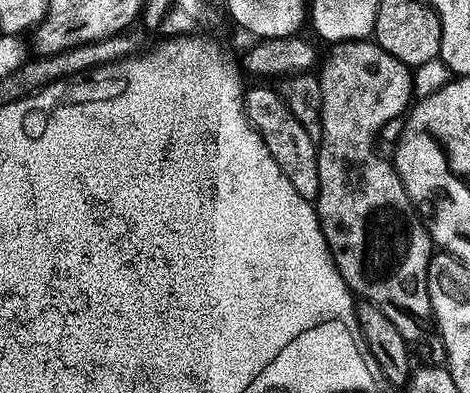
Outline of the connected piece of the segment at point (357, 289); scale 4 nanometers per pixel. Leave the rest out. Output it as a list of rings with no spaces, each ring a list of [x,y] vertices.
[[[346,40],[336,42],[330,49],[331,51],[328,52],[327,59],[323,62],[323,71],[318,71],[317,74],[319,79],[319,98],[321,99],[317,109],[319,112],[319,124],[323,129],[323,134],[317,142],[317,153],[319,156],[319,196],[314,199],[313,205],[319,216],[319,227],[323,230],[327,247],[335,261],[335,267],[341,272],[341,276],[345,280],[345,284],[352,295],[377,304],[377,308],[381,308],[381,312],[385,312],[385,316],[389,316],[390,322],[396,326],[397,332],[401,332],[401,336],[407,343],[427,342],[430,338],[433,338],[433,315],[431,312],[429,292],[427,291],[427,265],[431,263],[433,257],[431,236],[426,225],[421,221],[411,199],[408,198],[403,187],[403,182],[399,178],[399,173],[395,171],[394,165],[388,159],[386,162],[385,159],[378,158],[375,155],[374,148],[371,147],[371,137],[386,122],[393,121],[399,113],[402,115],[408,109],[409,103],[413,98],[413,70],[406,63],[383,50],[378,42],[374,40]]]

